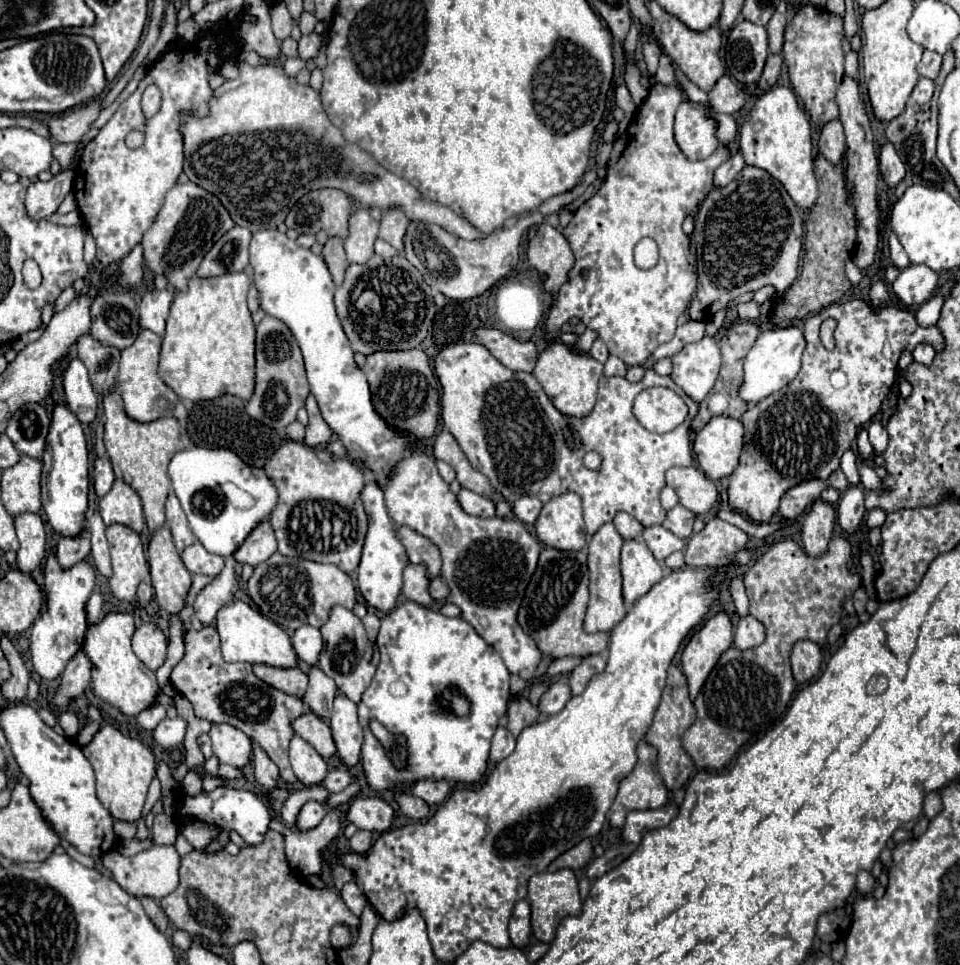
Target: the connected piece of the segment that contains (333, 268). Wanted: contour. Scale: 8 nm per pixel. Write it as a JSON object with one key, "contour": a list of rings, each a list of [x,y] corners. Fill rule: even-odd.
{"contour":[[[331,236],[323,248],[323,258],[329,266],[329,272],[333,274],[335,286],[341,286],[343,274],[347,270],[347,260],[345,260],[345,250],[343,250],[343,240],[337,236]]]}

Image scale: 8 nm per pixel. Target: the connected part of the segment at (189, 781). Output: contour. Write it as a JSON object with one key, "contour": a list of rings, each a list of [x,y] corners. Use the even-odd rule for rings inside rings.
{"contour":[[[189,772],[183,782],[181,782],[181,788],[185,792],[185,796],[197,796],[201,792],[201,778],[195,774],[195,772]]]}

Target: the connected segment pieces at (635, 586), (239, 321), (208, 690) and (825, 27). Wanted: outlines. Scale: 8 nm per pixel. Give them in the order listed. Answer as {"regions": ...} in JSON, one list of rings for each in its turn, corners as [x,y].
{"regions":[[[[627,540],[621,550],[621,572],[623,572],[623,598],[631,608],[653,584],[663,578],[663,568],[649,552],[643,540]]],[[[227,272],[215,278],[199,278],[193,276],[189,278],[189,286],[185,292],[175,292],[173,304],[171,304],[171,312],[167,318],[167,334],[163,338],[163,346],[161,346],[161,360],[159,360],[159,376],[161,380],[165,380],[165,384],[179,396],[179,398],[187,398],[187,400],[213,400],[219,398],[223,394],[233,394],[239,396],[243,400],[249,400],[253,394],[253,384],[255,384],[255,326],[251,320],[251,312],[247,310],[247,290],[251,286],[251,278],[245,272]]],[[[203,626],[197,630],[187,630],[185,634],[185,656],[173,668],[171,674],[173,688],[189,698],[195,708],[195,716],[209,722],[225,722],[235,728],[241,728],[249,738],[257,740],[269,758],[279,766],[279,776],[287,784],[293,784],[297,778],[289,764],[289,740],[295,736],[291,724],[297,716],[303,716],[307,710],[303,700],[281,690],[271,688],[259,680],[249,664],[227,664],[221,658],[219,634],[217,628]]],[[[815,6],[799,8],[785,30],[783,56],[789,68],[791,86],[795,94],[803,100],[805,110],[809,112],[813,124],[817,124],[819,128],[823,128],[829,120],[835,120],[839,116],[835,104],[835,92],[845,64],[845,52],[841,48],[841,40],[843,40],[843,18]]]]}

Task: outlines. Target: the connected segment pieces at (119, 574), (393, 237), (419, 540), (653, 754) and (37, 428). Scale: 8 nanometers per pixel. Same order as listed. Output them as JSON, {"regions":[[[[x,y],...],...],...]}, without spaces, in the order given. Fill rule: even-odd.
{"regions":[[[[113,524],[107,528],[107,540],[111,544],[111,564],[113,574],[109,578],[109,588],[115,598],[133,602],[137,586],[149,576],[149,566],[143,554],[143,542],[137,532],[123,524]]],[[[391,208],[387,212],[383,212],[381,224],[379,224],[379,238],[383,238],[385,242],[389,242],[397,252],[403,252],[403,238],[405,238],[405,230],[409,226],[407,216],[397,210]]],[[[409,526],[399,528],[399,538],[403,540],[403,544],[407,548],[409,562],[427,564],[427,576],[429,578],[437,578],[441,574],[441,552],[429,538],[417,534]]],[[[639,742],[636,752],[639,760],[629,776],[621,780],[609,812],[609,824],[613,828],[623,828],[625,816],[631,810],[661,808],[669,800],[667,788],[657,772],[657,750],[647,742]]],[[[27,404],[13,414],[5,434],[11,438],[11,442],[21,454],[41,460],[49,426],[51,418],[41,404]]]]}

